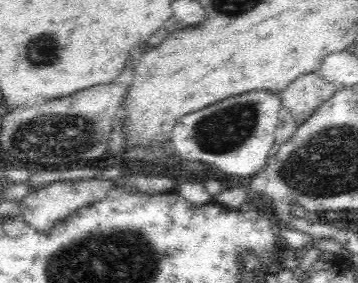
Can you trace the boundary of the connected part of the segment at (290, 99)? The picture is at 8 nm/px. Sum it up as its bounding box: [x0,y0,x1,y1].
[280,70,337,125]

